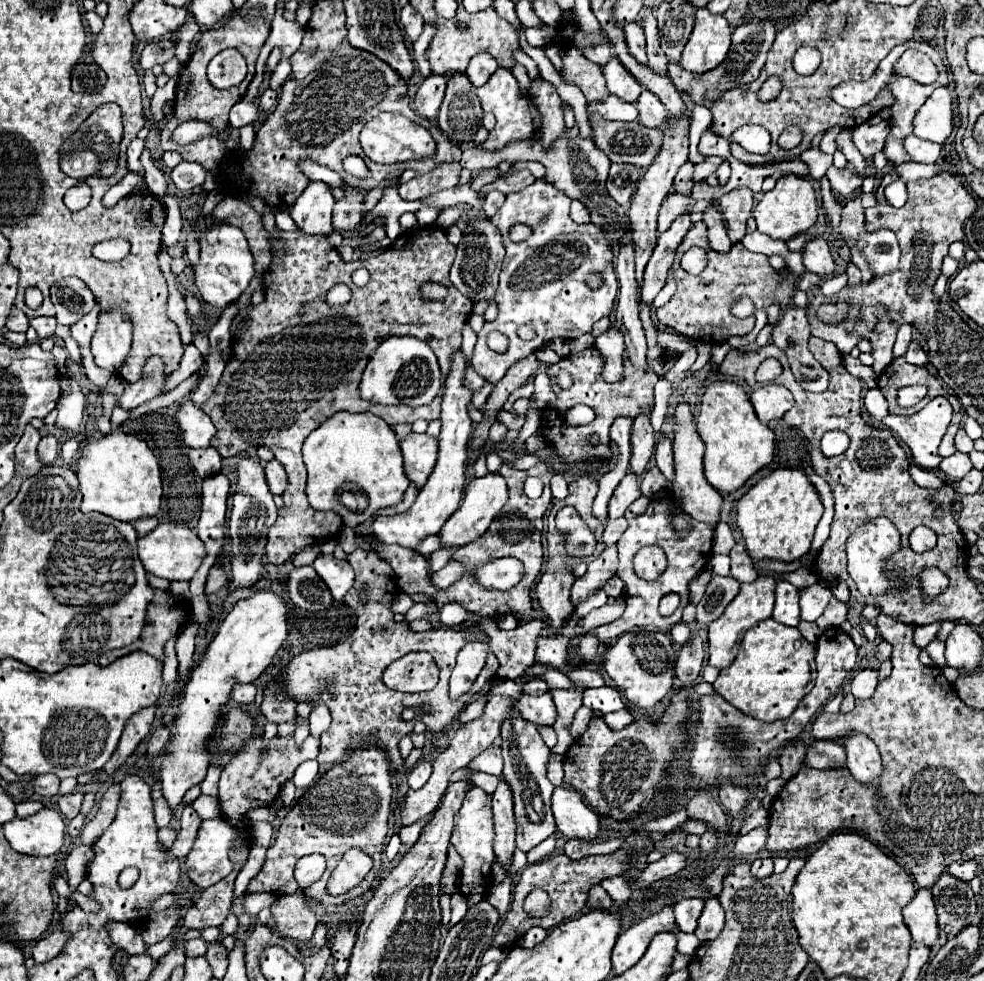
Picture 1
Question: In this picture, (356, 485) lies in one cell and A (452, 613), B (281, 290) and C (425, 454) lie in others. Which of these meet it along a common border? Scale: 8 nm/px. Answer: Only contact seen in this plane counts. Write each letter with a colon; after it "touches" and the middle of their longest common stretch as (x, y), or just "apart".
A: apart
B: touches (305, 465)
C: touches (402, 463)

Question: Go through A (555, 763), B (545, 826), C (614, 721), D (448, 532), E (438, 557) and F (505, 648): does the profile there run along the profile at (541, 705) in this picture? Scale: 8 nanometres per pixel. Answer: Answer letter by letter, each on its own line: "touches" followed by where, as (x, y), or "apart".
A: apart
B: touches (525, 719)
C: apart
D: apart
E: apart
F: apart

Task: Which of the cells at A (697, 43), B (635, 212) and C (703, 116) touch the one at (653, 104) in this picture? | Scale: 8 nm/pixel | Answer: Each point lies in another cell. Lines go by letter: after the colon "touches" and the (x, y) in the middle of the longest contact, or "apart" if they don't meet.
A: apart
B: touches (665, 121)
C: apart

